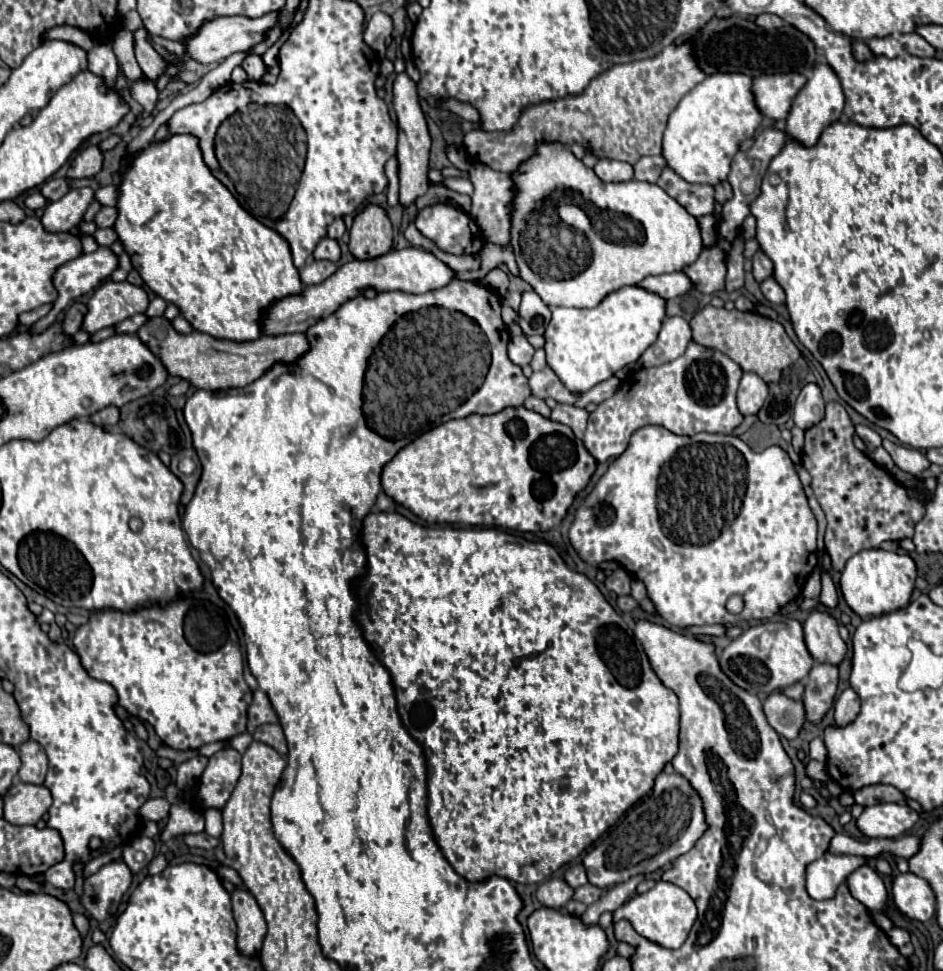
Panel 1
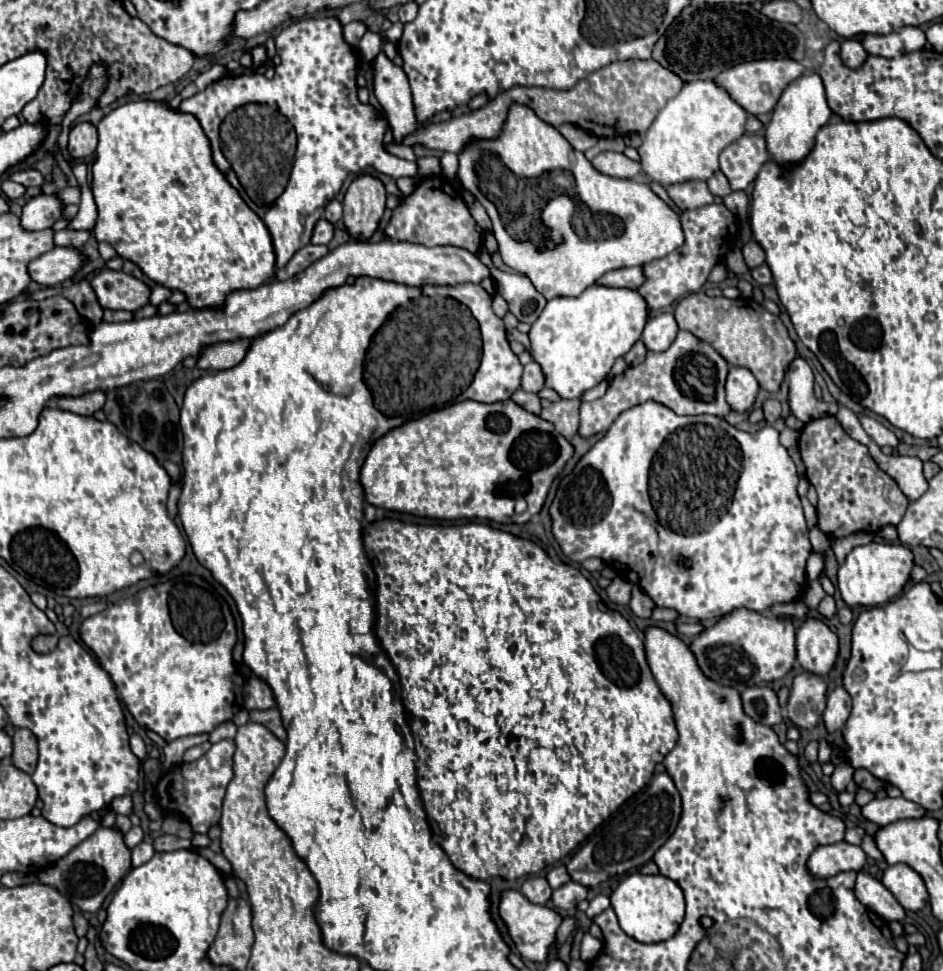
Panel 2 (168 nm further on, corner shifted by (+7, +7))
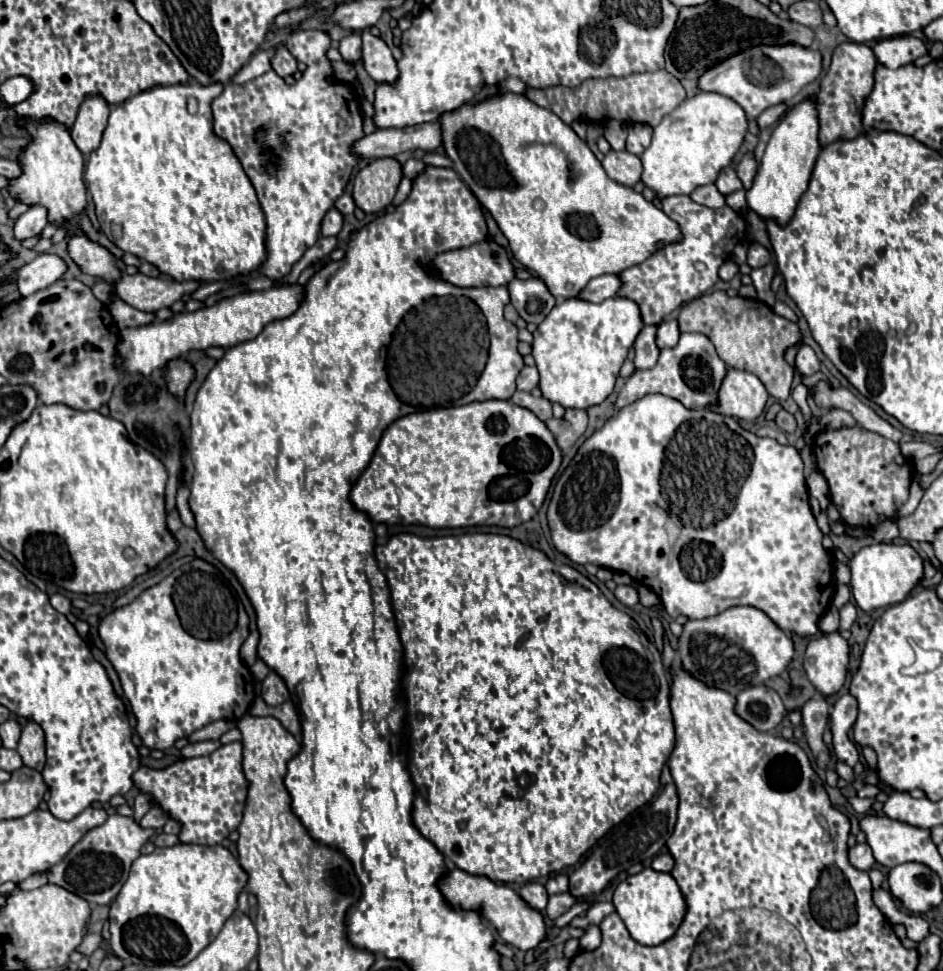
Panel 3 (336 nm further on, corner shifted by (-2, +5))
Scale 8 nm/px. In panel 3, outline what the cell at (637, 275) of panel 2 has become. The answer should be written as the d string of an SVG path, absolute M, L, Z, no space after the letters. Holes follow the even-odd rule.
M605 274L605 276L597 276L597 280L589 280L585 292L579 292L577 298L583 298L587 302L603 302L607 298L613 298L619 288L621 288L621 280L613 274Z

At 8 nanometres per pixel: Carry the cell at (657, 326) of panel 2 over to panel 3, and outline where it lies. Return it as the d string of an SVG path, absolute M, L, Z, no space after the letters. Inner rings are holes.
M665 320L659 324L657 328L657 346L663 348L671 348L675 346L679 340L679 326L677 320Z

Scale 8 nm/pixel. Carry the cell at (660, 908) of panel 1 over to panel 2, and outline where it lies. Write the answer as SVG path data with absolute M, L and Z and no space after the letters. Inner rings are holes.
M632 874L620 882L620 886L612 892L610 900L622 930L638 942L664 942L672 938L672 934L676 934L680 922L684 920L684 894L676 882L664 878L662 874Z

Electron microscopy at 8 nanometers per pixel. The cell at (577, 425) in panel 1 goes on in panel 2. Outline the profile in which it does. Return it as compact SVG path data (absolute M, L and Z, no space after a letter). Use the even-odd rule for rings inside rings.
M578 398L560 400L560 402L554 402L548 408L544 408L540 418L552 422L556 426L556 430L570 440L578 432L578 422L580 422L578 408L580 408L580 400Z

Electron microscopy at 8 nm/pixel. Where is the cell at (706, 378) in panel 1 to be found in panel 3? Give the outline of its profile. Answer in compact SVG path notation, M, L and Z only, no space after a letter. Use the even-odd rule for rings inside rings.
M681 334L677 346L661 350L659 362L649 370L635 370L625 382L617 398L617 410L631 404L633 400L643 398L645 394L663 394L679 400L685 408L709 406L715 404L717 390L725 376L725 362L717 356L715 346L703 334Z

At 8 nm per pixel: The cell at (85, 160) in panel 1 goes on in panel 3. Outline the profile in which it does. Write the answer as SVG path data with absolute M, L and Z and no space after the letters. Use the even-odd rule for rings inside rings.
M85 96L81 102L71 136L83 154L91 154L99 146L109 112L111 106L103 96Z

